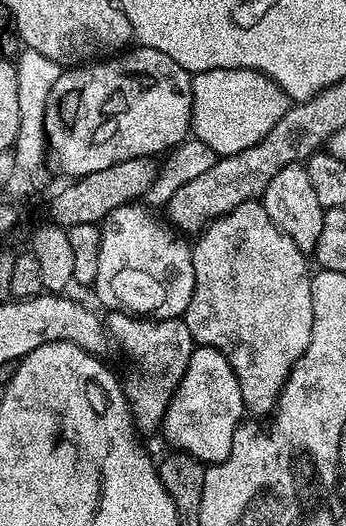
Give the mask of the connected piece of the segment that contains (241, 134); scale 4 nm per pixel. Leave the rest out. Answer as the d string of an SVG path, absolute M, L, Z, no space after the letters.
M218 68L196 72L191 78L191 132L194 139L209 146L216 157L232 156L241 150L249 150L260 144L265 136L281 122L289 107L286 94L279 89L274 80L248 68Z

